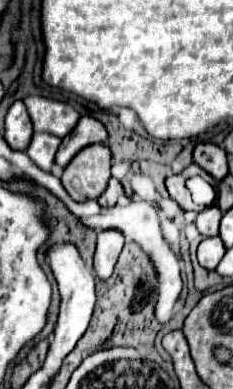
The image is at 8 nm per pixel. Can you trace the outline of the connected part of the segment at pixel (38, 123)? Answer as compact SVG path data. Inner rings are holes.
M30 95L23 102L35 131L45 131L57 137L65 137L81 117L69 103L52 98Z

